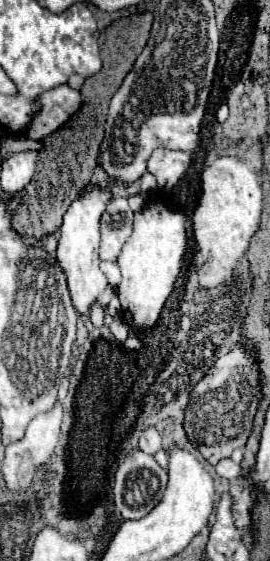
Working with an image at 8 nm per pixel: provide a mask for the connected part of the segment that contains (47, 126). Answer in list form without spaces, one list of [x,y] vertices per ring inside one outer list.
[[[64,83],[60,87],[44,91],[44,95],[38,97],[38,105],[40,107],[36,115],[32,115],[32,121],[24,131],[24,135],[30,139],[44,139],[62,123],[66,123],[82,105],[82,97],[80,91]]]

